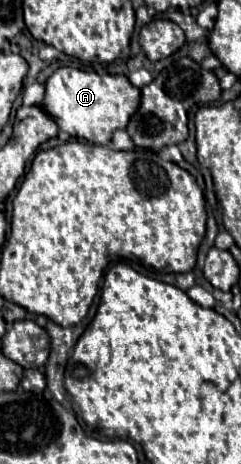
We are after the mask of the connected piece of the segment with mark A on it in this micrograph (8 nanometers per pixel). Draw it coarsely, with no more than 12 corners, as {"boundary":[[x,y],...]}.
{"boundary":[[59,67],[43,109],[57,127],[107,145],[137,111],[125,75]]}

